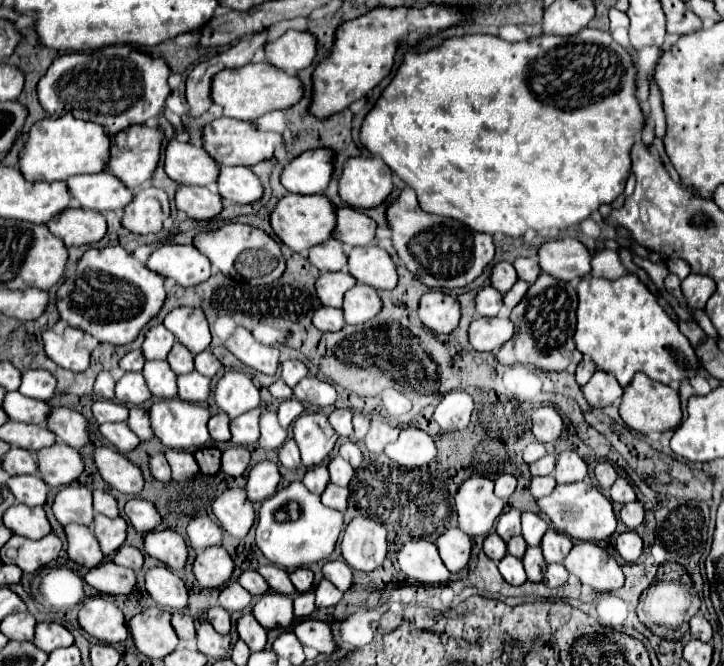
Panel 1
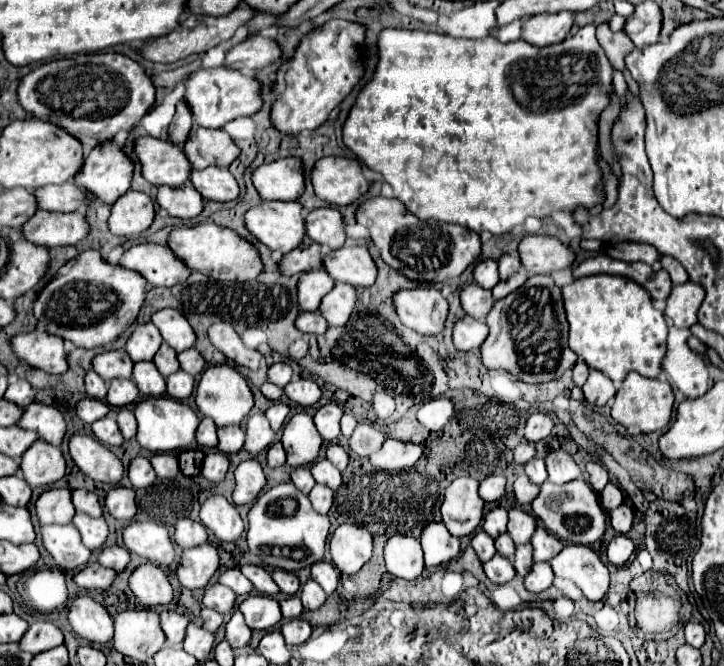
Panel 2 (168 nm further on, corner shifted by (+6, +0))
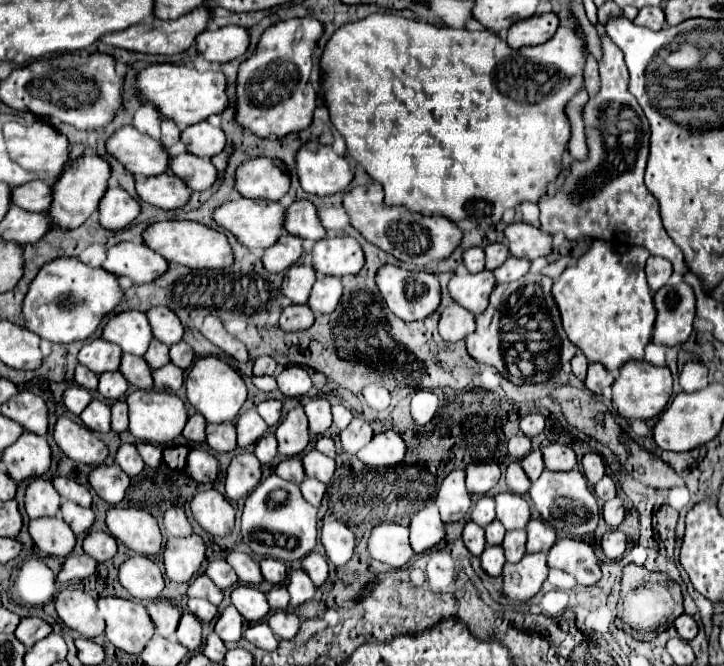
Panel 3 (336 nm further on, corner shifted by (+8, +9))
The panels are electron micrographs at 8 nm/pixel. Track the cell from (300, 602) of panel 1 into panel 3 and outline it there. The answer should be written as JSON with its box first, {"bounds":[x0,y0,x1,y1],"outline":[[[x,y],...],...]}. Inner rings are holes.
{"bounds":[266,585,288,609],"outline":[[[284,585],[270,589],[266,593],[266,599],[268,599],[270,609],[286,609],[288,607],[288,591]]]}

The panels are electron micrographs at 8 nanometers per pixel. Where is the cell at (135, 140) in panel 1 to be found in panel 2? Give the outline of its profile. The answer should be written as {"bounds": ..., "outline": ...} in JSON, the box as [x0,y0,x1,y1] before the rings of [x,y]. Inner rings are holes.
{"bounds":[76,140,134,204],"outline":[[[106,140],[92,148],[76,182],[86,188],[94,200],[114,204],[130,190],[134,162],[126,156],[120,144]]]}

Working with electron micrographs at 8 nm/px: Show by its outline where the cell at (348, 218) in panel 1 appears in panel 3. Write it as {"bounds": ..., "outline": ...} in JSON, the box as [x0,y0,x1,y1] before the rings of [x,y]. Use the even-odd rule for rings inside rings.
{"bounds":[284,201,326,241],"outline":[[[294,201],[286,209],[284,229],[286,229],[286,233],[290,233],[294,237],[310,239],[310,241],[318,241],[326,235],[326,229],[318,221],[316,207],[310,201]]]}

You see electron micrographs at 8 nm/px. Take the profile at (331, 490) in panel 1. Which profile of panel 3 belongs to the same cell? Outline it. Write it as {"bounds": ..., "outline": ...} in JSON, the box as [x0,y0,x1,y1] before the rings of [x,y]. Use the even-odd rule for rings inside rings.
{"bounds":[300,477,326,507],"outline":[[[306,477],[302,483],[300,483],[300,491],[302,491],[302,497],[314,505],[314,507],[320,507],[320,501],[322,501],[322,495],[326,491],[326,485],[322,481],[316,481],[312,477]]]}

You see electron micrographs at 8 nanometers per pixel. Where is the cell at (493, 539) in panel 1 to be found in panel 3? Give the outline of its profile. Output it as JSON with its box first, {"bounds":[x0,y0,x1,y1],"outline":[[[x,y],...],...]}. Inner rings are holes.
{"bounds":[462,521,486,555],"outline":[[[468,521],[468,523],[464,525],[464,531],[462,531],[462,541],[464,541],[464,545],[468,547],[468,551],[470,551],[472,555],[480,555],[480,553],[484,551],[484,547],[486,547],[484,529],[478,527],[476,523]]]}

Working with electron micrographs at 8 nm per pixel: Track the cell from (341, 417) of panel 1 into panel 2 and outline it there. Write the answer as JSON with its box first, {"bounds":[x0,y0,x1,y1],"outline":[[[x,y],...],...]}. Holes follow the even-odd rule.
{"bounds":[314,402,342,442],"outline":[[[330,402],[316,412],[314,424],[326,442],[332,442],[340,436],[340,418],[342,418],[342,408],[336,402]]]}

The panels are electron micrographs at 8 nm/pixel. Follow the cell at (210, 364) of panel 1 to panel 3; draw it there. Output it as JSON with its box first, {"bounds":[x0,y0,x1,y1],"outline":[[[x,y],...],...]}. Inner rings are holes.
{"bounds":[168,341,194,369],"outline":[[[184,341],[172,345],[168,355],[170,355],[170,361],[172,361],[176,367],[180,367],[180,369],[188,369],[188,367],[192,365],[192,361],[194,361],[194,351],[192,351],[192,347],[190,347],[188,343],[184,343]]]}

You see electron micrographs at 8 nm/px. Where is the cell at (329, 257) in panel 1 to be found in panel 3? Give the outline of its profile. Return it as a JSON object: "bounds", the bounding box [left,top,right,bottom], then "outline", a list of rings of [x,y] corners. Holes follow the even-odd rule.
{"bounds":[262,235,302,273],"outline":[[[282,235],[272,247],[262,255],[262,263],[270,273],[282,273],[294,265],[302,255],[302,241],[292,235]]]}

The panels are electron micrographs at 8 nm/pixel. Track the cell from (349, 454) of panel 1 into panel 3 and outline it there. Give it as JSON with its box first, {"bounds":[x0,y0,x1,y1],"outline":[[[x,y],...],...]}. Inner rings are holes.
{"bounds":[316,437,336,457],"outline":[[[318,437],[316,441],[316,449],[328,457],[334,457],[336,455],[336,447],[334,447],[334,441],[330,437]]]}

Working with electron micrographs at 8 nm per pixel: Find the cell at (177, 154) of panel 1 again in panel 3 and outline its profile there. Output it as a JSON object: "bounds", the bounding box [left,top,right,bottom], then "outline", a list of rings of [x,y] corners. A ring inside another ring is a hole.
{"bounds":[106,125,168,177],"outline":[[[132,125],[120,127],[108,141],[106,151],[136,177],[160,175],[168,169],[168,151],[160,149],[160,141],[136,131]]]}

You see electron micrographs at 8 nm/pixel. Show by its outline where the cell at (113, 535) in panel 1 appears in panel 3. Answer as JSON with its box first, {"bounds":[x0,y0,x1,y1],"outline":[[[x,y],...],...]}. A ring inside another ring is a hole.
{"bounds":[60,501,94,535],"outline":[[[62,501],[60,513],[62,513],[62,519],[74,531],[74,535],[88,533],[92,523],[94,523],[94,511],[92,509],[84,509],[84,507],[80,507],[80,505],[72,503],[72,501]]]}

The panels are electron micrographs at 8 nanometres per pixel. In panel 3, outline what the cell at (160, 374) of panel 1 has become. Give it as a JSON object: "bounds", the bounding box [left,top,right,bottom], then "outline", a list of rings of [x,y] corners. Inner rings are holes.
{"bounds":[120,355,152,389],"outline":[[[122,355],[120,361],[120,373],[122,377],[136,389],[152,389],[152,371],[148,369],[148,363],[142,357],[132,357],[132,355]]]}

